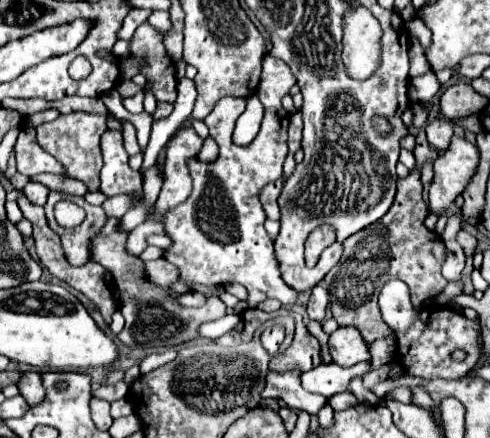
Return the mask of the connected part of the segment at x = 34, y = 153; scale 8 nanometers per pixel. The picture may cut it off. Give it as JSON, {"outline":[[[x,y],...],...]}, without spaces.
{"outline":[[[24,126],[20,130],[18,142],[16,142],[16,166],[20,174],[34,176],[38,172],[52,172],[52,174],[64,174],[64,168],[60,162],[56,162],[54,156],[44,152],[36,142],[36,132],[30,126]]]}

